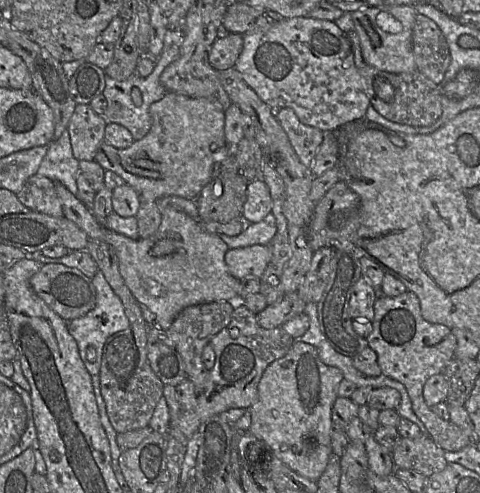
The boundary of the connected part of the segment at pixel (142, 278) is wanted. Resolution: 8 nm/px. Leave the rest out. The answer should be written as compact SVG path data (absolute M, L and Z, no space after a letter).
M54 182L56 192L62 203L64 217L74 222L88 236L89 240L97 239L109 244L117 256L119 271L126 286L134 298L153 312L155 324L166 331L176 316L186 307L216 301L238 301L240 281L228 270L225 254L229 247L217 234L204 231L196 220L185 212L167 206L161 211L161 224L158 230L147 238L132 239L116 233L98 223L90 207L72 194L62 183Z

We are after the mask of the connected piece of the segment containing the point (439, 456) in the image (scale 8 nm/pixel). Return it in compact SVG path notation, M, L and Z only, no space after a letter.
M421 434L416 438L402 437L391 455L395 466L430 477L446 467L444 453L428 434Z

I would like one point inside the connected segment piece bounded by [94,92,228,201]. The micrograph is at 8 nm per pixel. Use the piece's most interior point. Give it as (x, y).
(176, 157)

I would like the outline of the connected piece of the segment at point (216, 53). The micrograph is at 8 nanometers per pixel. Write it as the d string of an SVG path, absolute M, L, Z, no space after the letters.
M224 33L212 44L208 61L216 70L235 67L243 50L244 36L237 33Z

